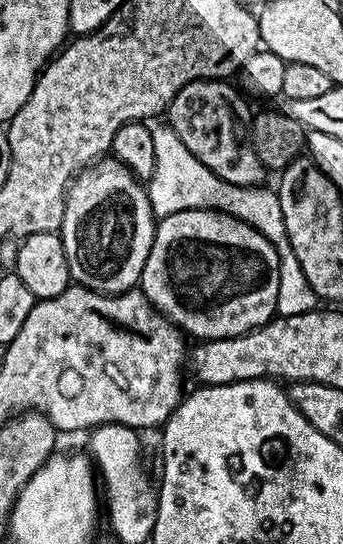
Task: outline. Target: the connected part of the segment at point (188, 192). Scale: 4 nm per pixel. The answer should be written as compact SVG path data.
M159 123L152 128L154 140L155 169L149 177L146 193L156 218L177 214L179 211L191 209L213 209L217 212L233 216L247 223L259 231L264 238L275 247L279 255L279 290L276 295L278 316L307 314L318 306L319 298L307 283L307 277L299 264L299 259L292 250L290 239L287 236L287 227L283 222L283 209L279 204L278 195L274 188L267 185L253 186L251 188L239 187L237 184L227 183L219 179L203 163L195 159L183 141L175 134L168 123Z

